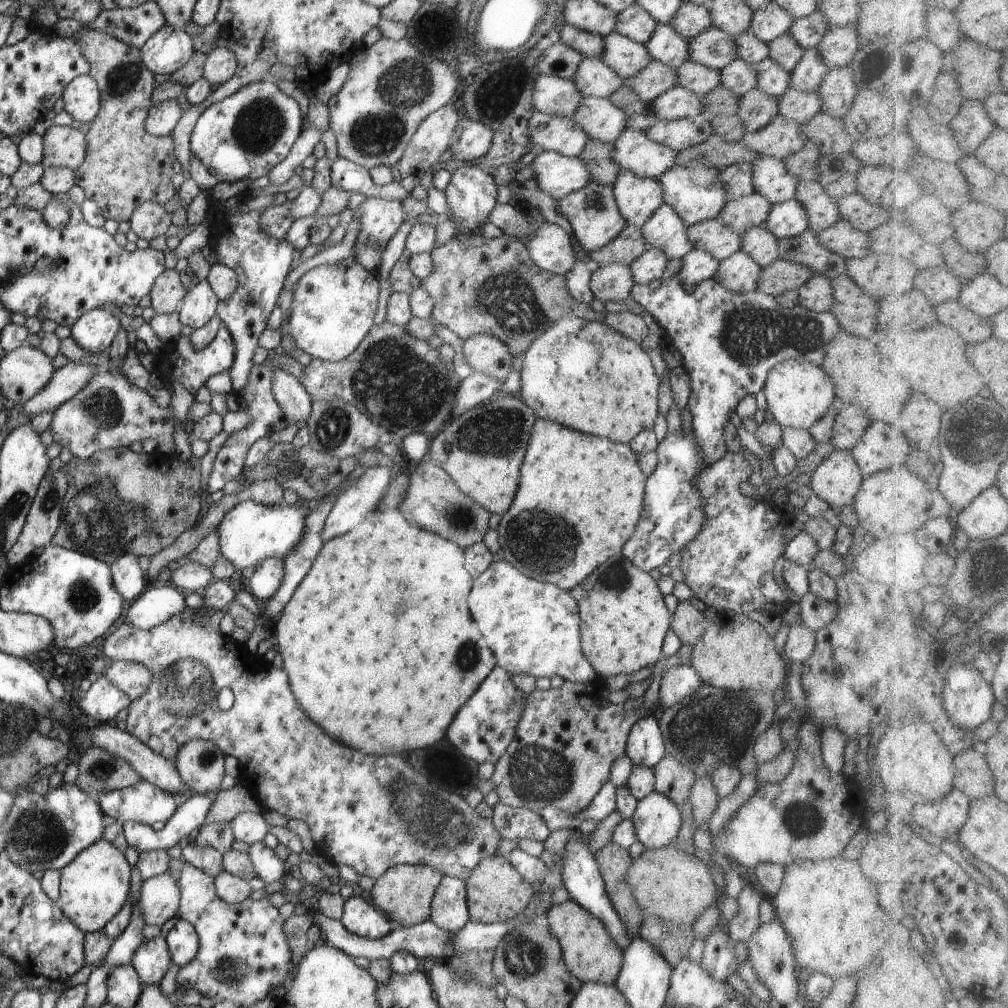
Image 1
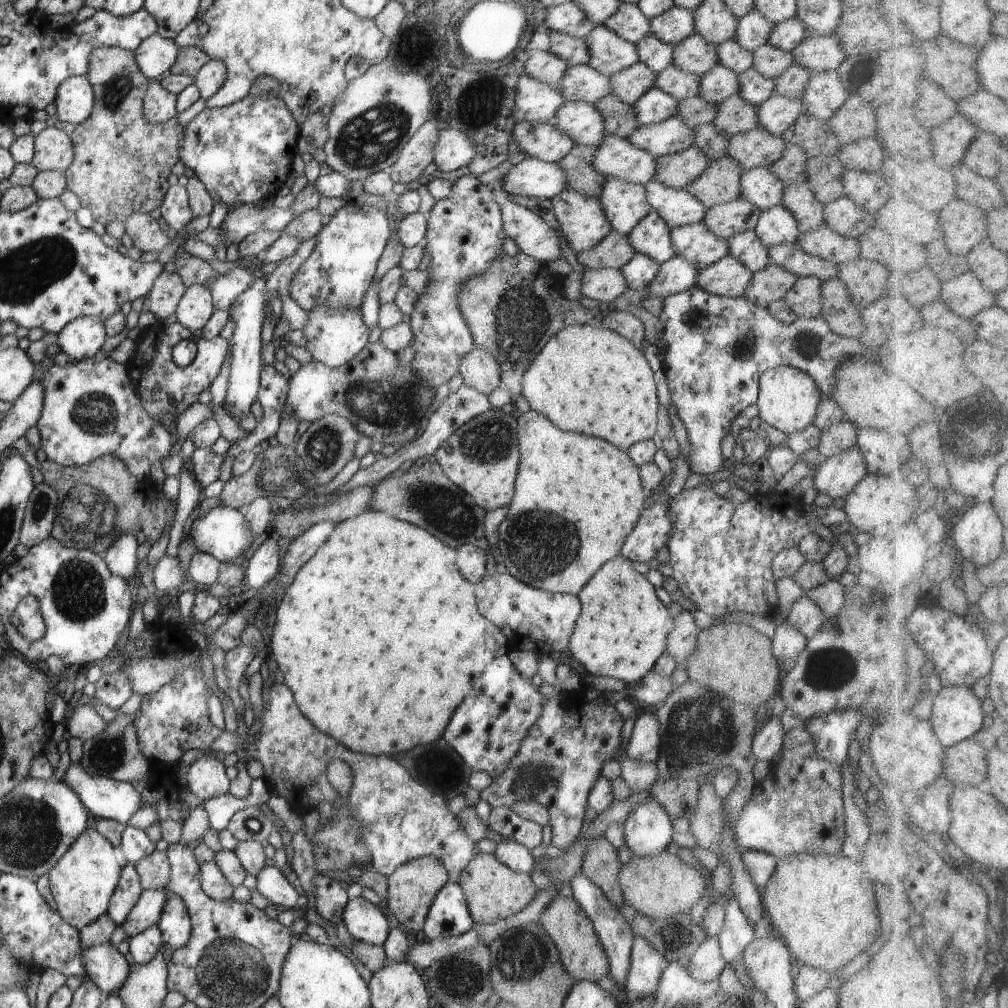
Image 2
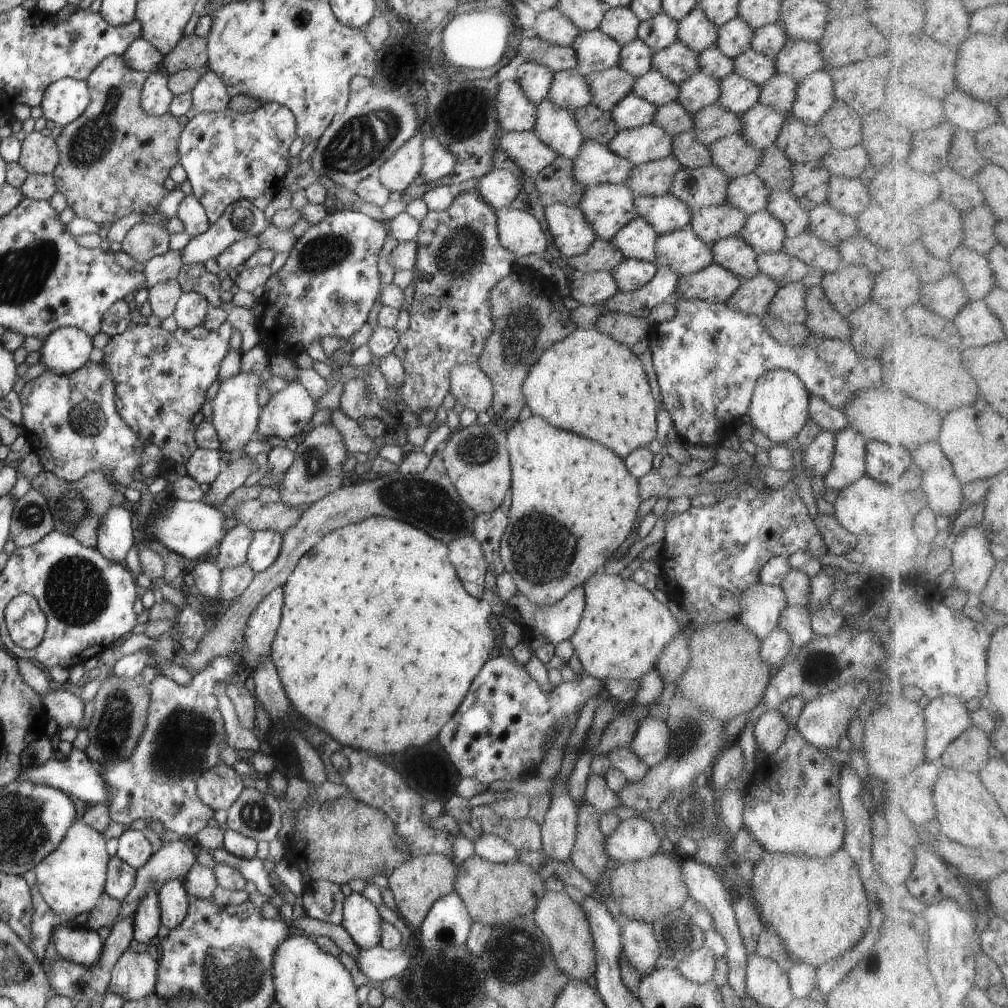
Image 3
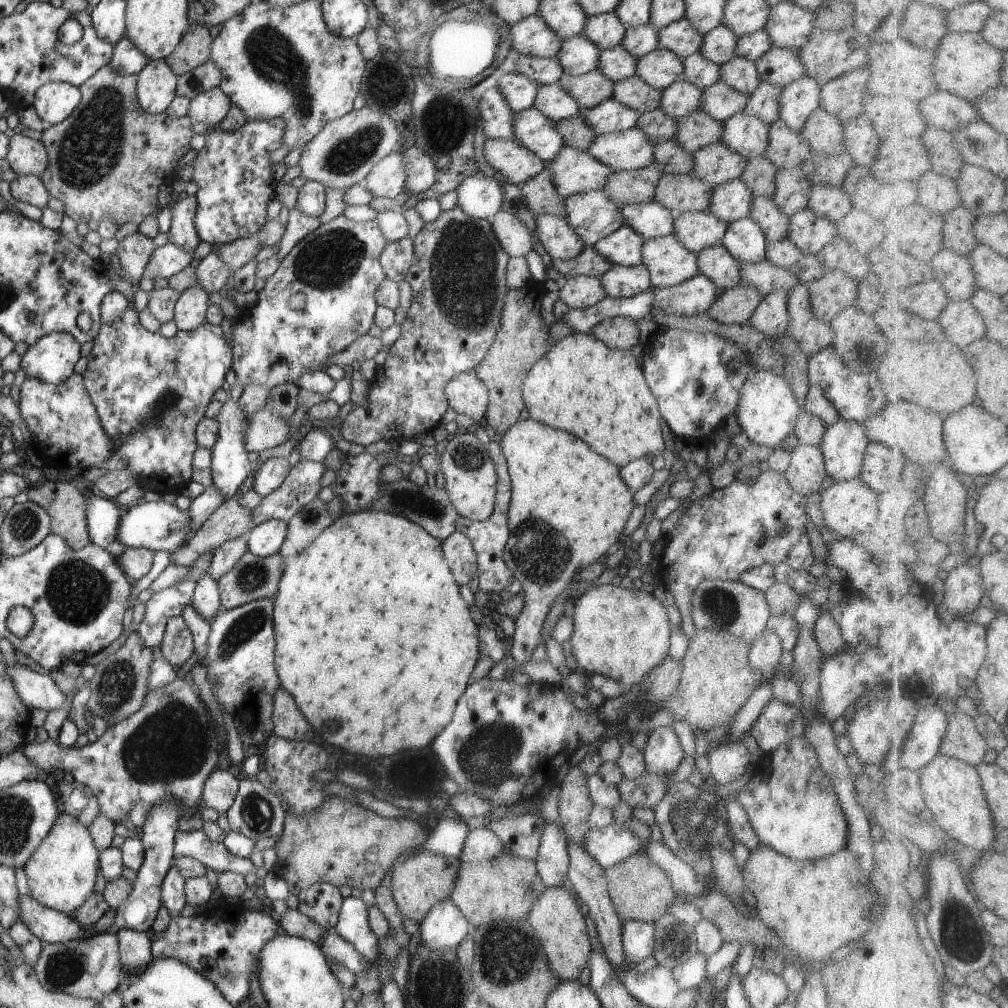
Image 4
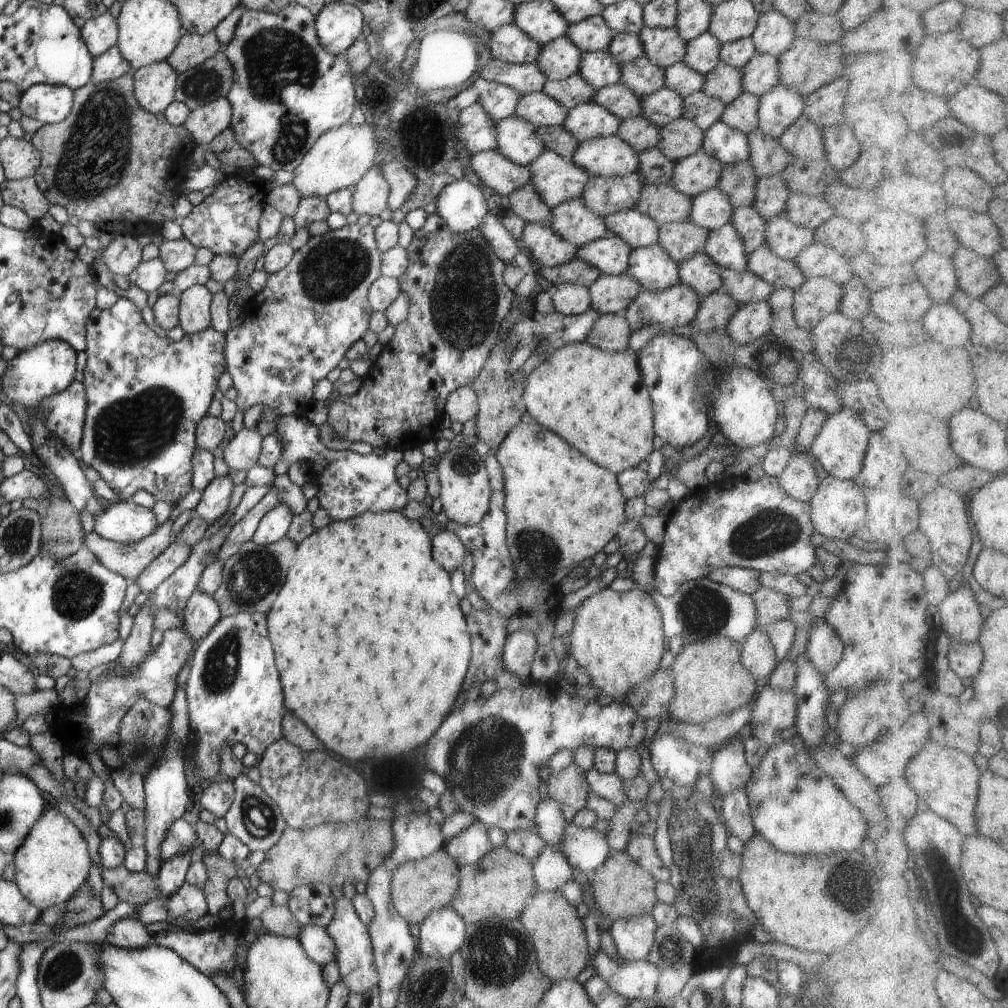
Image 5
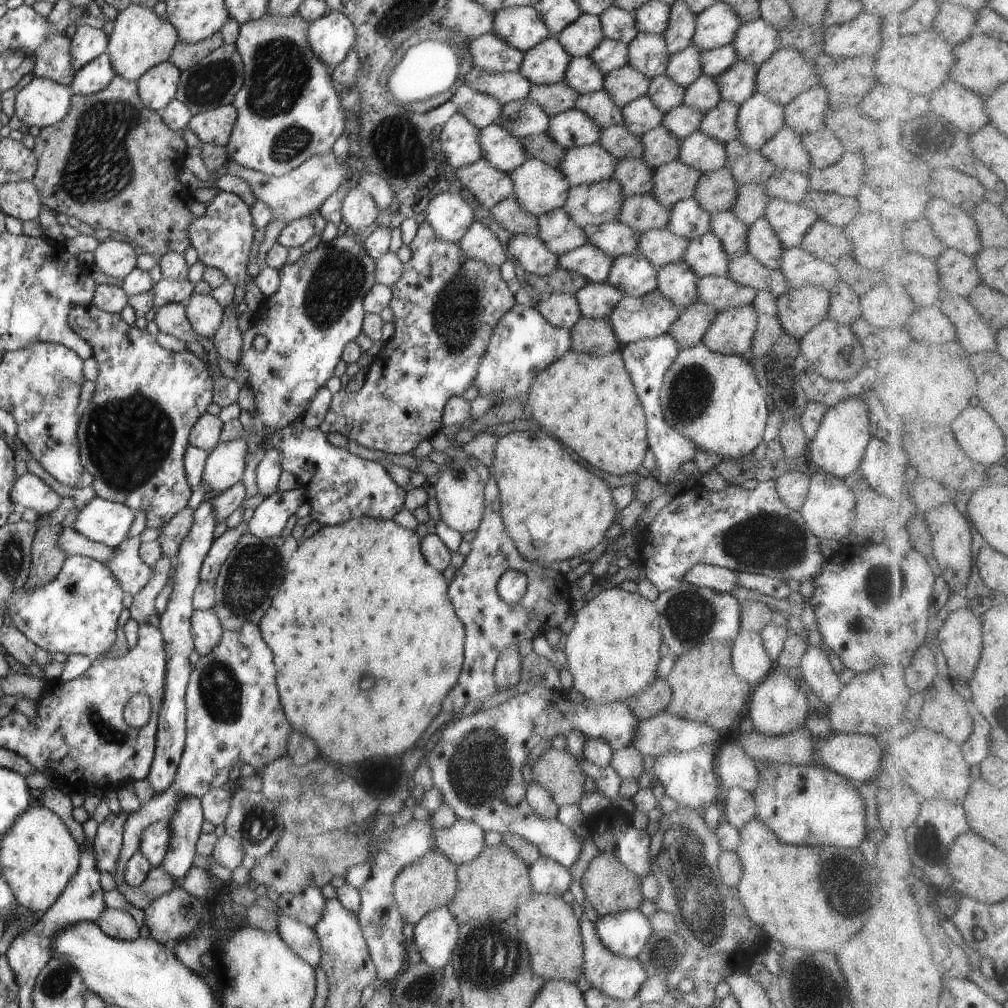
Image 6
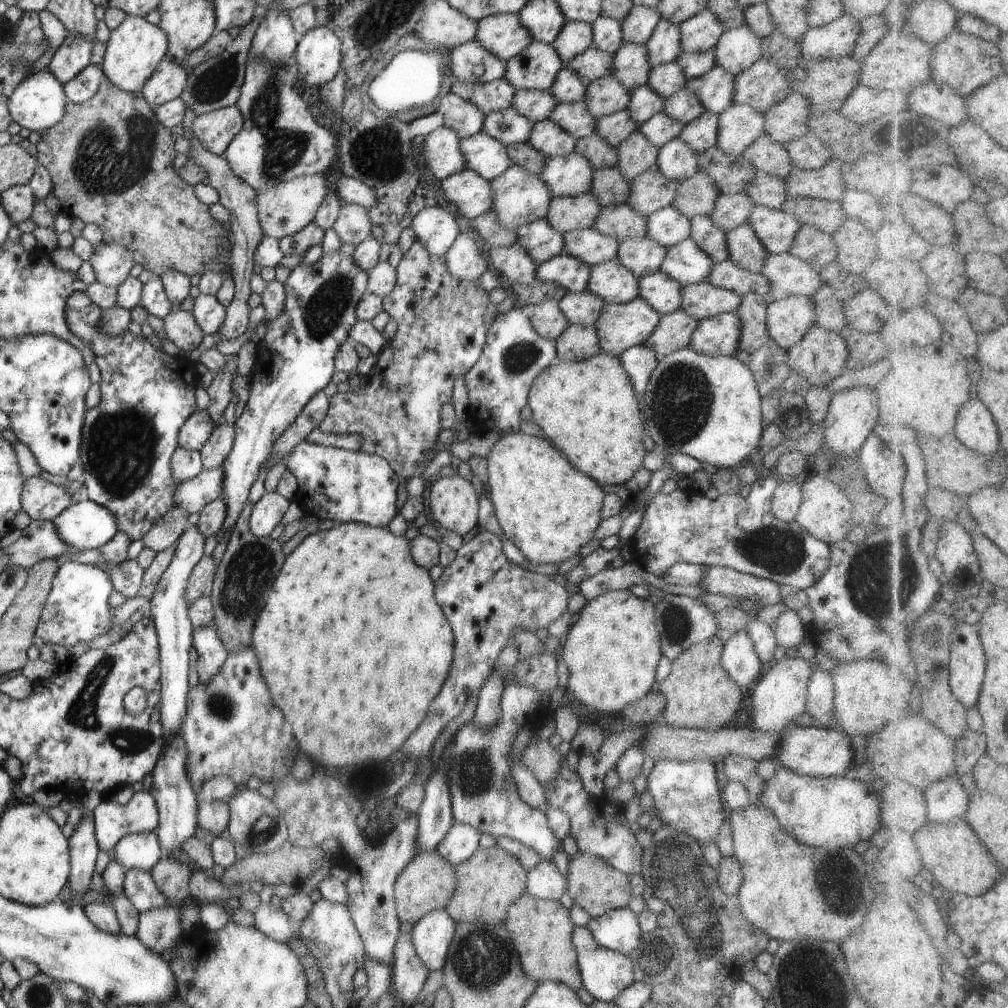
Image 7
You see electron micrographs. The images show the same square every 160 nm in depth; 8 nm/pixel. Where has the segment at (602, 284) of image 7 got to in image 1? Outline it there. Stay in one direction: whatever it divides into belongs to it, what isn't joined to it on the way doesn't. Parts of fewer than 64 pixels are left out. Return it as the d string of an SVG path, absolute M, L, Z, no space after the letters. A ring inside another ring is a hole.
M718 217L688 227L688 240L694 248L720 261L742 250L742 234L720 222Z

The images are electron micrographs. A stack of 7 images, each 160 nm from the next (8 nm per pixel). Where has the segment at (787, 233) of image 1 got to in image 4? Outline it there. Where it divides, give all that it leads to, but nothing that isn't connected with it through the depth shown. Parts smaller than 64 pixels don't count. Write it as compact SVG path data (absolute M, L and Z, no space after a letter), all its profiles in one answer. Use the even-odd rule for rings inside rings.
M750 217L730 223L719 242L740 263L764 261L766 243L763 230Z

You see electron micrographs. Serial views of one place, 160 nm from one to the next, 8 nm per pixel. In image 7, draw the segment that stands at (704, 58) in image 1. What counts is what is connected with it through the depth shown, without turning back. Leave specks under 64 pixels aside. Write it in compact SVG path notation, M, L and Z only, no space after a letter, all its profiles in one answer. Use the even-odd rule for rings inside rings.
M608 73L587 84L585 105L592 118L601 119L603 116L624 111L630 97L631 91Z

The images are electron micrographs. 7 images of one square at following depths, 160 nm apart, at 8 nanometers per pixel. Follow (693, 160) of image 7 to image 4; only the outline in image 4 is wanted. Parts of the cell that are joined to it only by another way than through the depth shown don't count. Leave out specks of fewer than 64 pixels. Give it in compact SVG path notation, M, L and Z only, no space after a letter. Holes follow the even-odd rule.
M742 112L726 119L723 127L720 142L745 159L760 156L766 150L769 125L760 119Z

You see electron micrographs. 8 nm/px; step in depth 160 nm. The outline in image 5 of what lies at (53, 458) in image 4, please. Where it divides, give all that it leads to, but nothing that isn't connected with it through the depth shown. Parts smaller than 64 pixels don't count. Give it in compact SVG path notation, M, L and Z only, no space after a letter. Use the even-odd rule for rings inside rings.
M75 380L66 390L44 399L37 417L42 417L48 430L59 436L72 452L77 453L82 440L87 404L85 386Z

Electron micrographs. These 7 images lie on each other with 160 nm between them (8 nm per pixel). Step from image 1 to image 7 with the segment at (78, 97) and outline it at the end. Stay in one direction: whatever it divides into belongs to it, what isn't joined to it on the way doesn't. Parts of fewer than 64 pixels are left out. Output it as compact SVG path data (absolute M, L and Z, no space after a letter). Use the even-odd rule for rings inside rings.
M48 69L26 77L14 92L7 97L7 109L11 113L12 120L21 128L28 128L34 132L42 132L50 129L57 122L63 120L67 110L67 95L64 84Z

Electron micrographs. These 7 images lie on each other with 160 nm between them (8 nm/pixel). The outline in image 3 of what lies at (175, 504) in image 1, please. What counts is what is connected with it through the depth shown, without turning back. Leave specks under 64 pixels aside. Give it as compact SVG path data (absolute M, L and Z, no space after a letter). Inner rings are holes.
M42 469L42 472L31 480L31 488L37 490L46 498L54 522L53 530L65 535L72 535L85 547L94 548L97 545L97 530L104 513L110 507L120 507L124 503L124 495L112 488L115 483L106 469L89 472L77 481L58 479L51 472Z

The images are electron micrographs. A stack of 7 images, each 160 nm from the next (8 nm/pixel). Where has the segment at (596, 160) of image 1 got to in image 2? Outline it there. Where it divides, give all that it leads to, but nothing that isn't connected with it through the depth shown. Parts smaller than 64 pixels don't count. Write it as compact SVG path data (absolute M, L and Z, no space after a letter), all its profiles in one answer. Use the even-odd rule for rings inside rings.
M574 145L572 150L557 162L565 174L566 188L588 197L598 197L607 179L594 170L592 159L596 148Z

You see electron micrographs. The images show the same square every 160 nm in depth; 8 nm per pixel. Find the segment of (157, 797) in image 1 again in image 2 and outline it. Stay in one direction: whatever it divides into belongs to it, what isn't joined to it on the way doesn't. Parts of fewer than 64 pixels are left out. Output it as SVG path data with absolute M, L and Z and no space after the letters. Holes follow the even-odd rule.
M79 762L70 763L64 778L60 782L66 784L78 795L93 819L106 818L125 824L140 809L141 798L132 783L119 781L112 777L90 774Z

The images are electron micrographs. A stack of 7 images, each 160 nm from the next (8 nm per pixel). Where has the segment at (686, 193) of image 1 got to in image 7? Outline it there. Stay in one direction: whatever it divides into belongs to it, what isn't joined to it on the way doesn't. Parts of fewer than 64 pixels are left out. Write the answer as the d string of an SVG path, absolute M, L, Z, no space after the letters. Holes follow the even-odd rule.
M590 227L563 234L563 252L583 261L589 267L616 259L620 240L600 234Z

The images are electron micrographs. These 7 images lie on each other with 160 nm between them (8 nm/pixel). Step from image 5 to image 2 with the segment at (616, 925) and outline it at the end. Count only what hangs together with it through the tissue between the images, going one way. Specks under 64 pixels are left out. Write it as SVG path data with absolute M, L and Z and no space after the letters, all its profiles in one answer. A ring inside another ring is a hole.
M634 937L630 953L630 966L625 979L625 993L629 1000L655 995L662 973L669 962L642 937Z

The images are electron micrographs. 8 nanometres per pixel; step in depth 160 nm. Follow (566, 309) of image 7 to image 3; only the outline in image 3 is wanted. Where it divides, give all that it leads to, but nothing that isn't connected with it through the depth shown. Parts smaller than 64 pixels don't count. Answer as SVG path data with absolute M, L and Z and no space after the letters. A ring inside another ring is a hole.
M624 258L620 264L617 264L611 270L611 273L618 290L629 293L650 282L654 278L657 269L654 263Z

